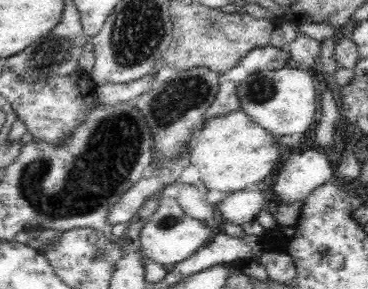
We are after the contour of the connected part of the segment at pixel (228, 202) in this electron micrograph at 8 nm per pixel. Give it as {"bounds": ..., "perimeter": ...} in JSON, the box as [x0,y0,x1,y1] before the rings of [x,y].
{"bounds":[219,187,268,224],"perimeter":[[[257,187],[233,192],[219,203],[219,212],[225,223],[245,224],[256,219],[262,209],[268,207],[268,195],[265,190],[257,190]]]}

